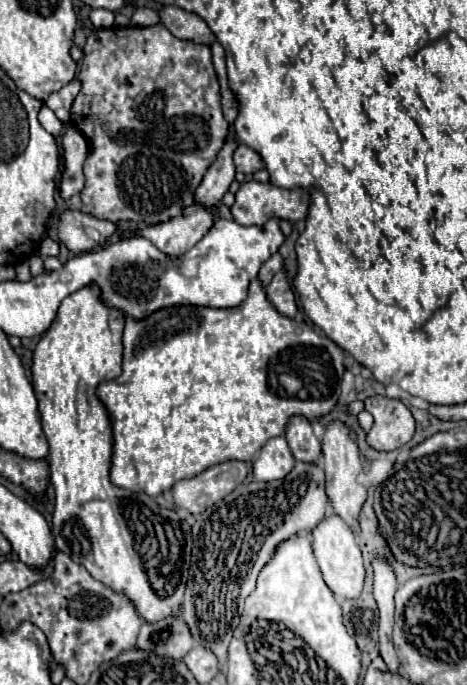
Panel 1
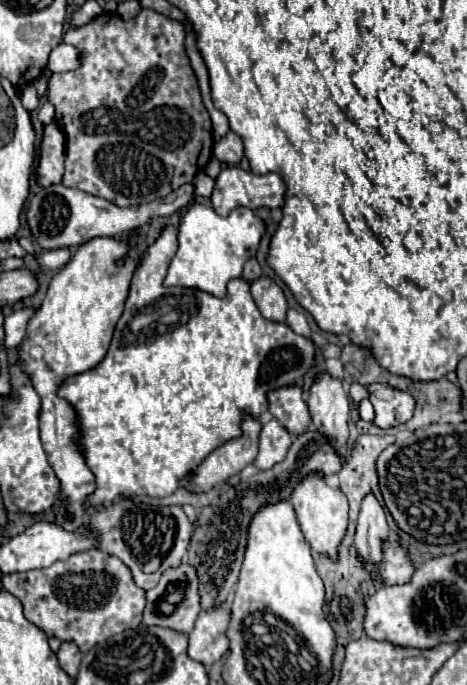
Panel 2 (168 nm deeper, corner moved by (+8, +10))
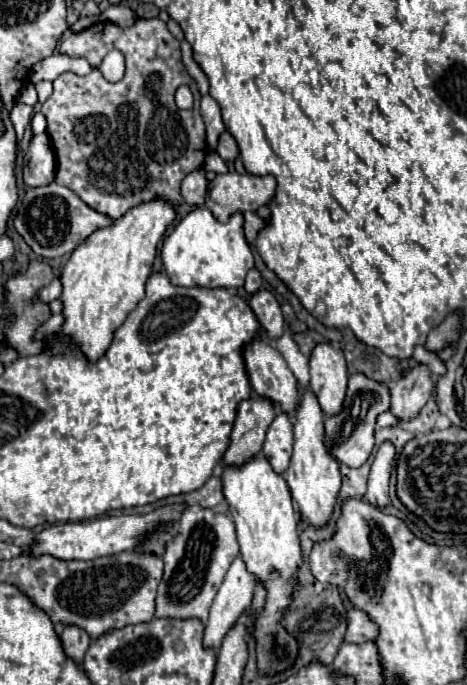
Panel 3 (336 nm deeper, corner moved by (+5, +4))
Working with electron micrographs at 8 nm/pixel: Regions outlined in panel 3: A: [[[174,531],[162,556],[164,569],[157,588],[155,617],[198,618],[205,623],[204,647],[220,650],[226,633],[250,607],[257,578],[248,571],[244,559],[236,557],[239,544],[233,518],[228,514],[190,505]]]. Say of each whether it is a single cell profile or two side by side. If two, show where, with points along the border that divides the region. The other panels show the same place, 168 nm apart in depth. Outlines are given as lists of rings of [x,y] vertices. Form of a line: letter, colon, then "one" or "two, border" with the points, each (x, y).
A: two, border (237, 557), (231, 562), (217, 589), (205, 622)

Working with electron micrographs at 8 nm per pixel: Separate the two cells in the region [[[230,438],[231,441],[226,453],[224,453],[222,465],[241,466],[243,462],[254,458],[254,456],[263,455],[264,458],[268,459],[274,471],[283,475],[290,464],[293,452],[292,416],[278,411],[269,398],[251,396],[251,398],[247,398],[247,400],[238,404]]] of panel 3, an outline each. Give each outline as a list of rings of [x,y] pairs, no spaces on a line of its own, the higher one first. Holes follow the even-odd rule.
[[[251,396],[241,401],[222,465],[241,466],[243,462],[261,455],[268,428],[277,413],[277,407],[269,398]]]
[[[278,411],[268,428],[261,455],[268,459],[272,468],[283,475],[290,464],[293,452],[293,421],[292,416]]]

